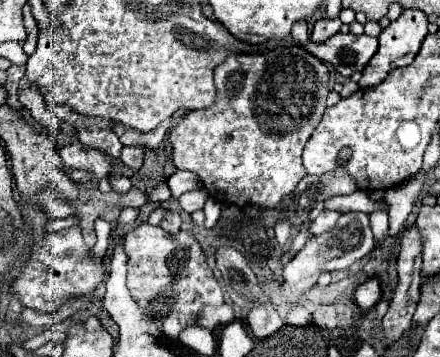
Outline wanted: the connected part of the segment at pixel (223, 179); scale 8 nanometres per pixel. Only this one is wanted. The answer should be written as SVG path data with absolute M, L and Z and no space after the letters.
M296 45L276 47L268 53L236 53L230 55L224 65L214 69L216 99L208 109L190 111L172 131L170 143L174 147L176 169L192 171L200 177L202 185L212 199L234 205L262 205L278 209L282 197L290 195L298 181L306 175L302 165L302 149L322 121L326 111L326 97L330 73L326 65L312 53L298 49Z

